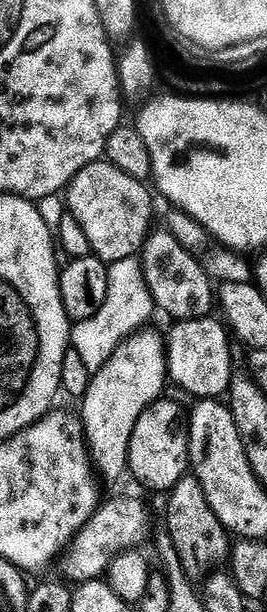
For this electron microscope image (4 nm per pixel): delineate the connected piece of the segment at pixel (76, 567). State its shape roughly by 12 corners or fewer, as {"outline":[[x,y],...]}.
{"outline":[[137,497],[106,500],[64,554],[69,583],[104,578],[149,537]]}

